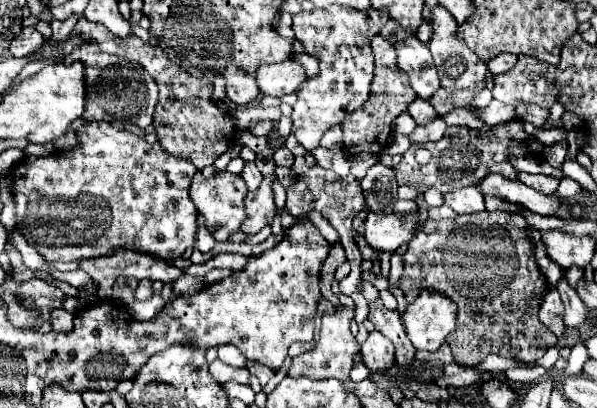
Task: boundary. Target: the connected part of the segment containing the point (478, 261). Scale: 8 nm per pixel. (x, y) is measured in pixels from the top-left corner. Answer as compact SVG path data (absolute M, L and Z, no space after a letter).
M452 250L426 252L418 254L418 258L414 258L416 262L404 262L398 286L408 302L412 302L422 288L452 286L452 292L448 290L448 294L458 306L458 324L446 338L446 344L452 348L456 364L476 366L488 354L518 358L528 364L542 358L544 352L556 344L556 336L538 320L538 308L548 292L548 284L538 270L532 252L526 254L530 256L466 254Z

